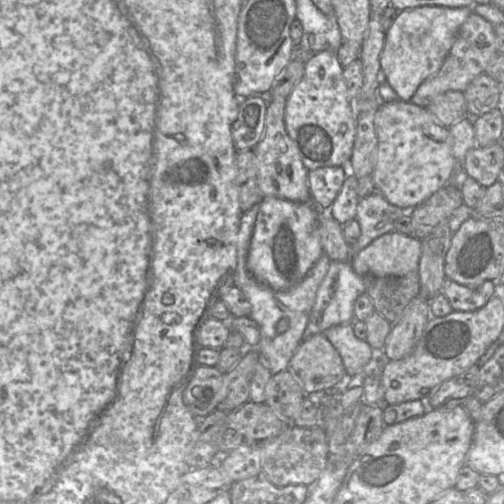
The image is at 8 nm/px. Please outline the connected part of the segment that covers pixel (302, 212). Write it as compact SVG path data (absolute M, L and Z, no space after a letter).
M263 197L256 217L247 257L250 273L268 287L283 291L298 284L324 254L319 236L318 211L311 202Z

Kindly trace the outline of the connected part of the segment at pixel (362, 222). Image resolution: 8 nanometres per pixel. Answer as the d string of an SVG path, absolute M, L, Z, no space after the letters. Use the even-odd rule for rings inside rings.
M372 193L360 199L355 220L359 223L361 234L358 240L350 245L352 255L379 236L394 231L394 221L409 211L389 203L380 193Z

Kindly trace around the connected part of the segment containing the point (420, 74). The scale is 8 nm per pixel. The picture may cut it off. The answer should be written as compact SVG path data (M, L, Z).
M425 5L398 13L386 32L380 64L385 80L402 100L411 101L418 87L441 68L460 27L473 12L473 6Z

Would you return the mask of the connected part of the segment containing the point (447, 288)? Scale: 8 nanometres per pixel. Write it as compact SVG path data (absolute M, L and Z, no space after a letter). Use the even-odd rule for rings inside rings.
M446 278L442 293L454 311L470 312L486 305L499 289L497 283L490 280L486 280L476 287L467 287Z

